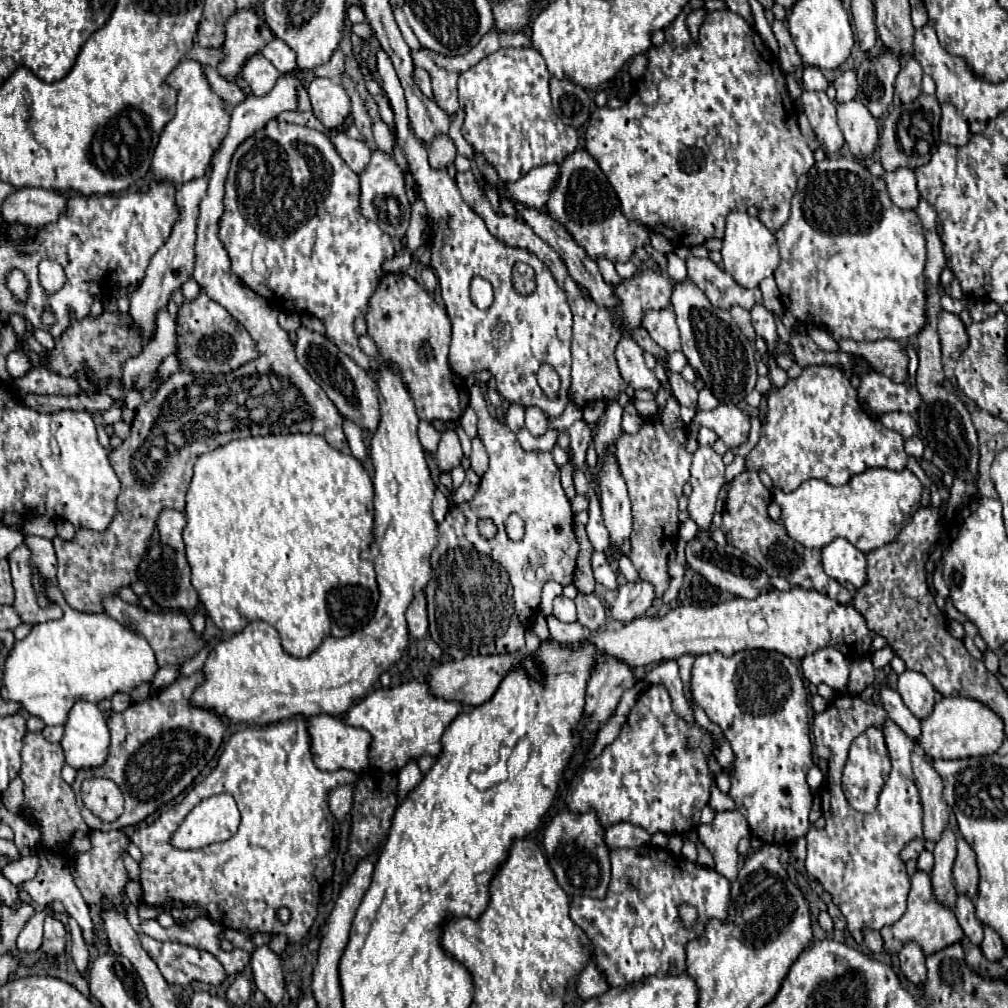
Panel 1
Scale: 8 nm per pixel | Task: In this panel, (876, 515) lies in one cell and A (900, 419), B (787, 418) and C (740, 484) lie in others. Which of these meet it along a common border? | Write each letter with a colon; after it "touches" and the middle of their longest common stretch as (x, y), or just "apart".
A: apart
B: touches (843, 483)
C: touches (795, 539)

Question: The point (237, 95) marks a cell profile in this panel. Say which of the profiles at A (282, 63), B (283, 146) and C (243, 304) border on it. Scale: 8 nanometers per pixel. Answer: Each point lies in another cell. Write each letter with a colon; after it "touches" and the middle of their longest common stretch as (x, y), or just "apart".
A: apart
B: apart
C: touches (238, 103)

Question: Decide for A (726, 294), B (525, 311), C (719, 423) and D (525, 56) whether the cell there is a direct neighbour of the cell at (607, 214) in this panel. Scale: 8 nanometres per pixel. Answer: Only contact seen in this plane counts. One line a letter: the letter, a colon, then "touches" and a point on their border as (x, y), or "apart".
A: apart
B: apart
C: apart
D: touches (570, 153)

